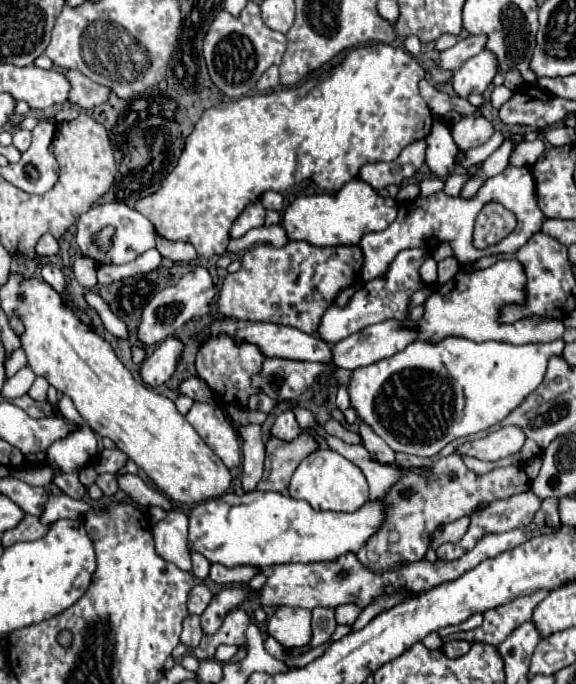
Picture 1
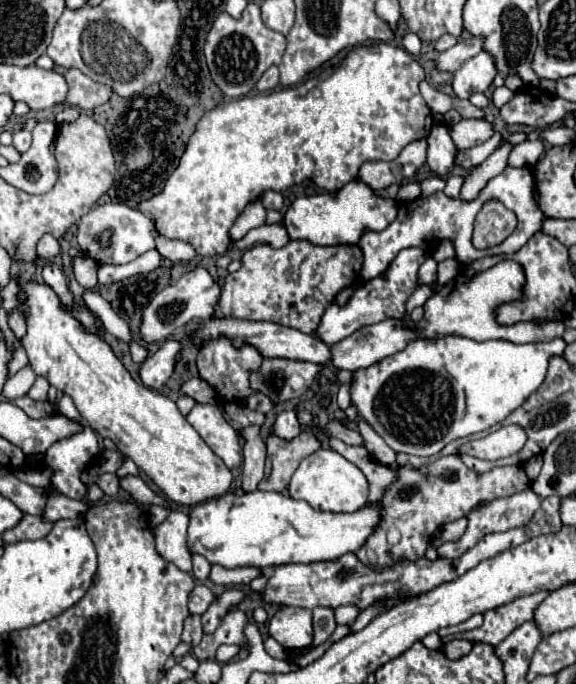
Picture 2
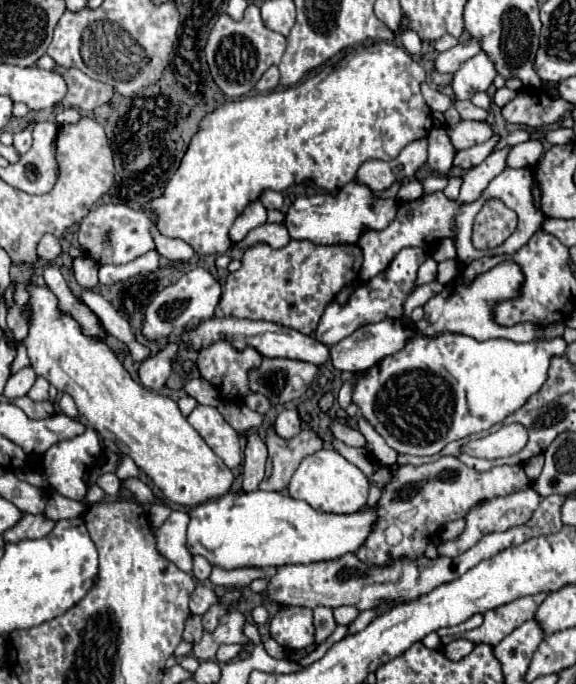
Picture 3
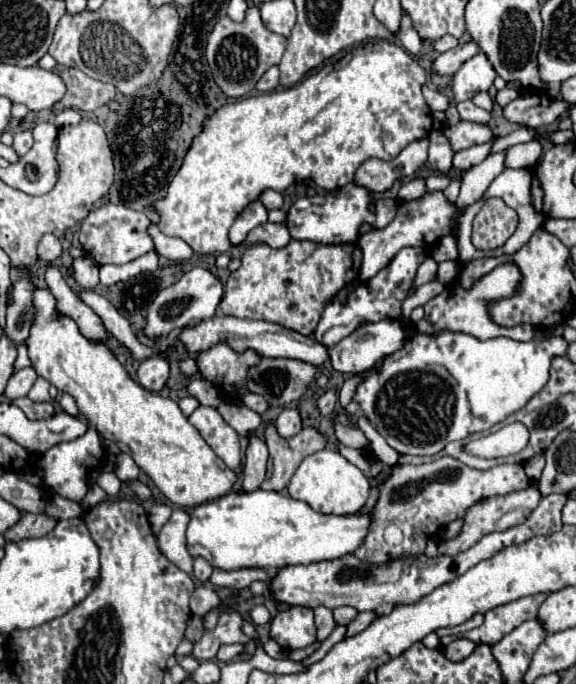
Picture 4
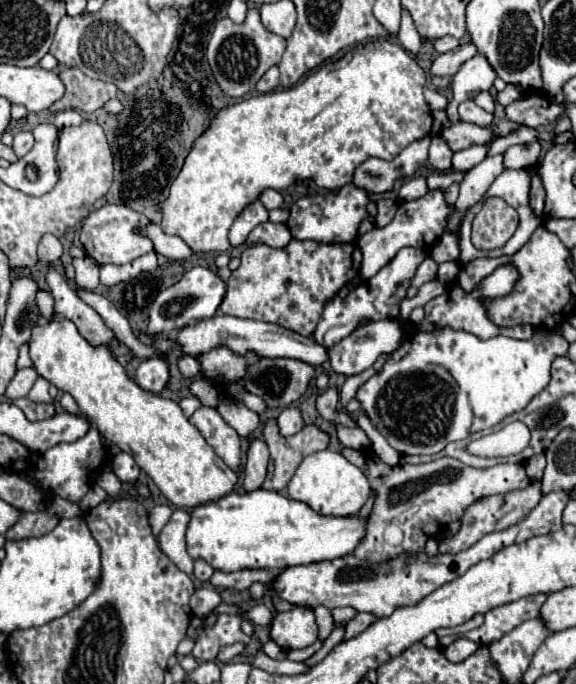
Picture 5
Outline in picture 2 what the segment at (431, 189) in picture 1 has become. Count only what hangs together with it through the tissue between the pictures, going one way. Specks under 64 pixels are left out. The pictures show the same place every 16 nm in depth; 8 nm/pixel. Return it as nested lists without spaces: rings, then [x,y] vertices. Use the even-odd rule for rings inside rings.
[[[430,176],[430,178],[426,178],[426,180],[422,180],[422,196],[426,194],[434,194],[434,192],[438,192],[438,190],[442,190],[446,186],[446,178],[442,178],[442,176]]]

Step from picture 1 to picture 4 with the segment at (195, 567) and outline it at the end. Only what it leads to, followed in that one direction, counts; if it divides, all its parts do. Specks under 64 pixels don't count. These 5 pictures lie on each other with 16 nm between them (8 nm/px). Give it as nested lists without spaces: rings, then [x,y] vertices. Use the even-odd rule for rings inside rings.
[[[196,558],[196,560],[194,560],[194,576],[196,576],[200,582],[206,582],[206,580],[212,576],[212,566],[210,566],[204,558]]]

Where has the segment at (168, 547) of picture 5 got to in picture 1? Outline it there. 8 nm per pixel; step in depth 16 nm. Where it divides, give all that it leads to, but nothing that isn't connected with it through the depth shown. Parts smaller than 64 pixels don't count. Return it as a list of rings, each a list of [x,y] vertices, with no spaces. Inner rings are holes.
[[[170,510],[162,522],[152,526],[152,534],[156,542],[156,552],[164,560],[176,564],[180,570],[192,570],[188,550],[188,516],[184,512]]]

